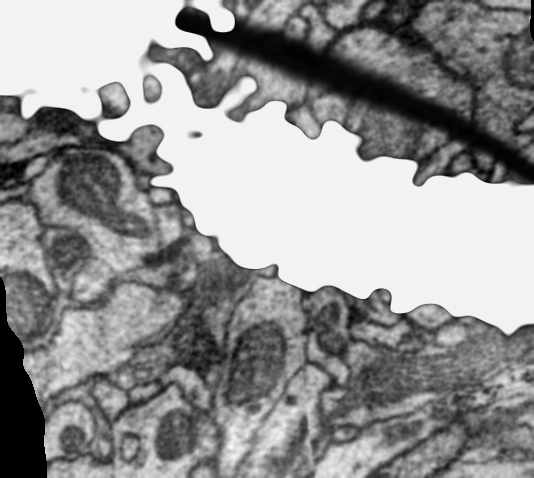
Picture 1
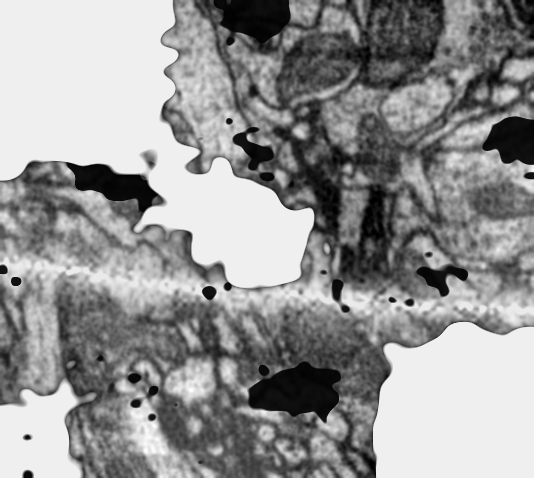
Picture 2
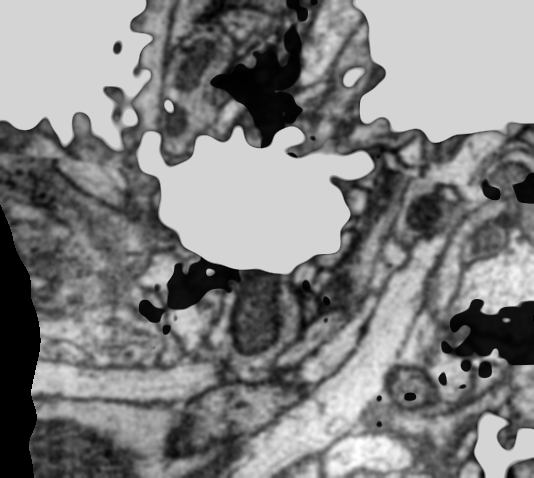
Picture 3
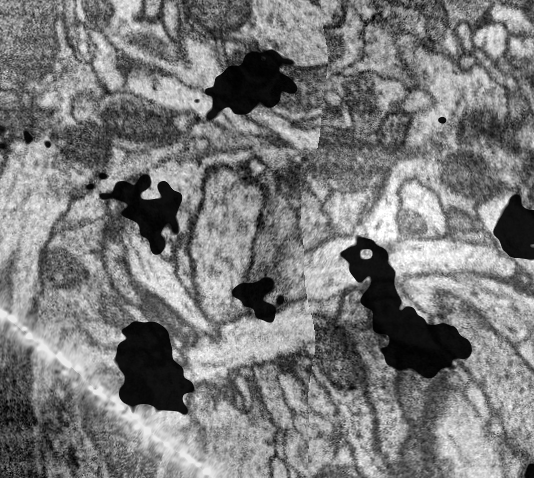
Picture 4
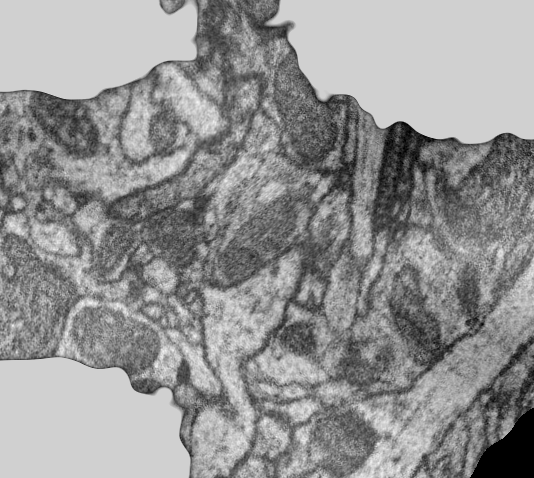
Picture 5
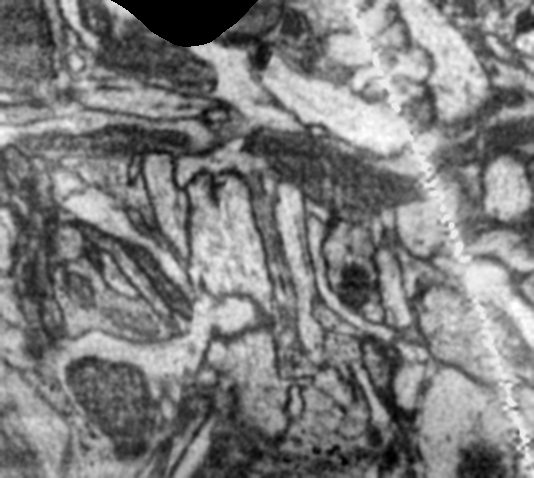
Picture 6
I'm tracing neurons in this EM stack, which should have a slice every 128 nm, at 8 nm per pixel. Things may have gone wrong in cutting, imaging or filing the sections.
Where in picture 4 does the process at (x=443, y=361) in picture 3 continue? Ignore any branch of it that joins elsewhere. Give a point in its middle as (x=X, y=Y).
(x=370, y=98)

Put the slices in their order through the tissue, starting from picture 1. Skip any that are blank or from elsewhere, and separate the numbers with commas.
1, 2, 5, 4, 6, 3

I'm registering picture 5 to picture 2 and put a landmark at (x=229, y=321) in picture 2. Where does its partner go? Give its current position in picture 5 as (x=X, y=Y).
(x=371, y=184)

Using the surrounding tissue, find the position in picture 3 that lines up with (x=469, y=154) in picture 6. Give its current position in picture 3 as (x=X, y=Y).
(x=366, y=425)

